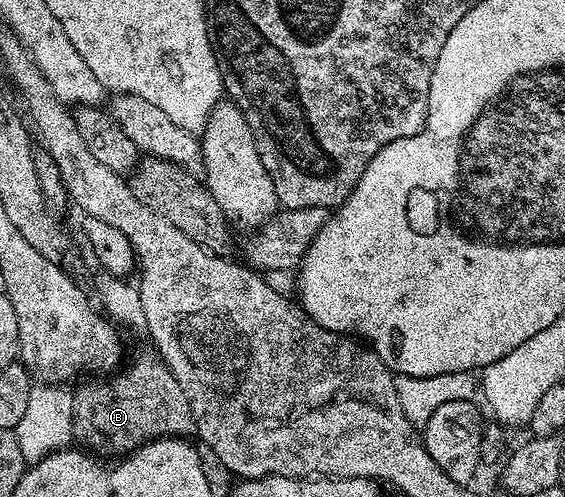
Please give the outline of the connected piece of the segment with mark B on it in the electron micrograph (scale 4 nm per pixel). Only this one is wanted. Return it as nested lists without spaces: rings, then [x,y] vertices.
[[[149,350],[135,351],[129,366],[127,362],[112,376],[93,380],[97,382],[82,381],[82,386],[73,390],[73,437],[78,447],[113,460],[132,454],[157,438],[189,440],[196,435],[197,425],[195,416],[191,416],[187,392],[183,392],[164,360]]]

